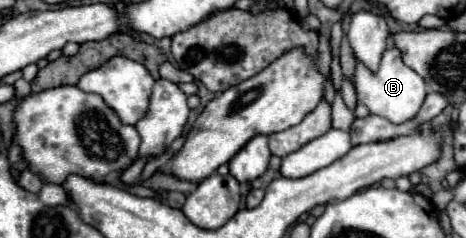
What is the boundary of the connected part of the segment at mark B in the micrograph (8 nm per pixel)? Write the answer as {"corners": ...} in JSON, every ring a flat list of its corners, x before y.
{"corners":[[388,47,384,51,378,71,370,71,366,65,356,63,354,87,356,87,358,103,364,103,372,115,386,117,392,123,404,123,412,119,420,111,420,105,424,103,426,97,424,79,402,63,402,53,398,51,398,47]]}

